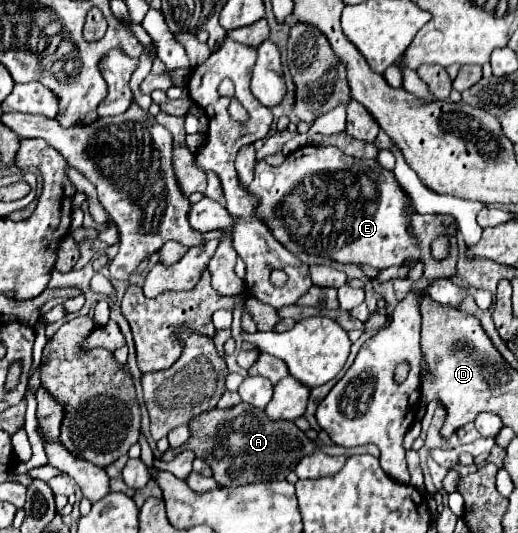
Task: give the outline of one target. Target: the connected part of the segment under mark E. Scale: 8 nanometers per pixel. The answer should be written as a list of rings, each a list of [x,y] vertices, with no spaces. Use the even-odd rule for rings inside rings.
[[[305,145],[289,153],[281,167],[271,167],[265,161],[257,161],[255,179],[249,185],[249,191],[259,199],[259,217],[265,225],[271,227],[279,243],[283,243],[291,253],[309,253],[329,257],[339,263],[353,265],[371,265],[377,269],[387,269],[391,265],[403,265],[409,257],[415,257],[425,263],[427,277],[449,277],[455,275],[459,261],[459,249],[455,241],[455,225],[451,215],[419,215],[411,211],[407,215],[407,205],[411,203],[405,191],[399,187],[395,175],[385,171],[377,161],[347,157],[337,147],[317,147]],[[407,219],[411,221],[411,231],[407,231]],[[437,235],[451,235],[451,255],[445,261],[435,261],[431,257],[429,245]]]

